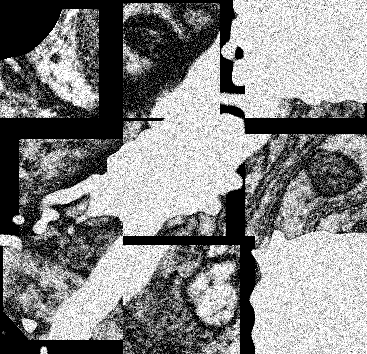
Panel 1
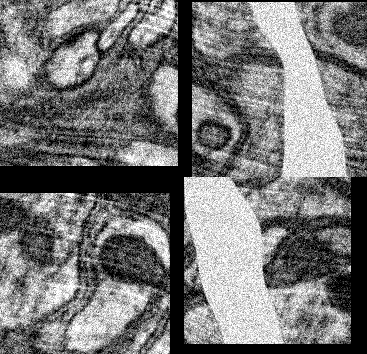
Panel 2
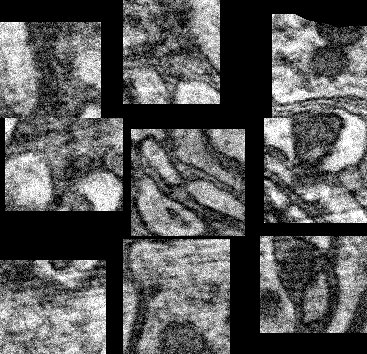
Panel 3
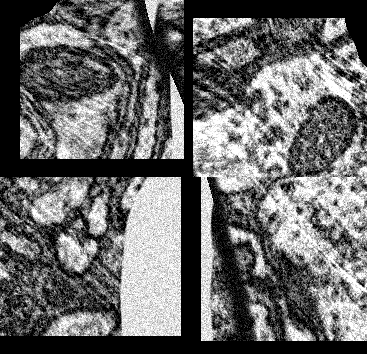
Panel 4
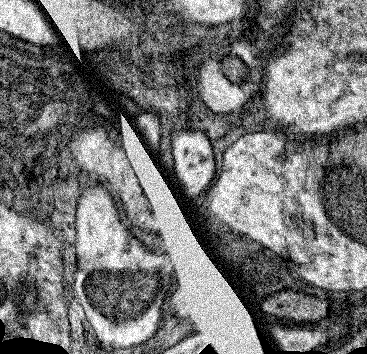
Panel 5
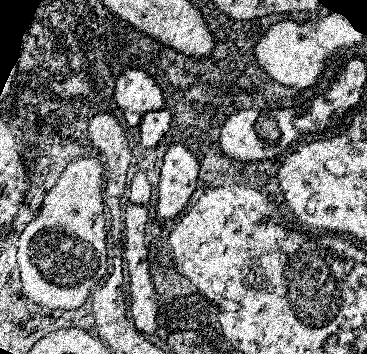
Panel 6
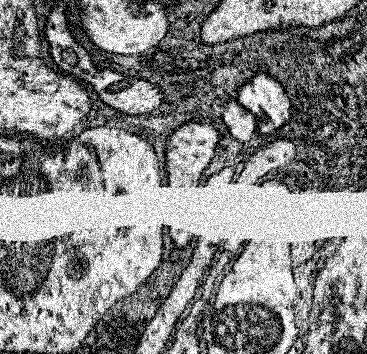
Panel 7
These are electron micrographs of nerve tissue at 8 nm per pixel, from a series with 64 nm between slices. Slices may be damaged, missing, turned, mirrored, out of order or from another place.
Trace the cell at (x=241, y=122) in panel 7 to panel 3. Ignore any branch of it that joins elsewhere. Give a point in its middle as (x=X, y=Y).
(x=153, y=152)

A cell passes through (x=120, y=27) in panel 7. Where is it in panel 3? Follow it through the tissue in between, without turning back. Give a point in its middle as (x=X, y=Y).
(x=27, y=182)

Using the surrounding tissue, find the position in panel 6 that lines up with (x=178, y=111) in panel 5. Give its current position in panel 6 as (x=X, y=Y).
(x=189, y=125)

